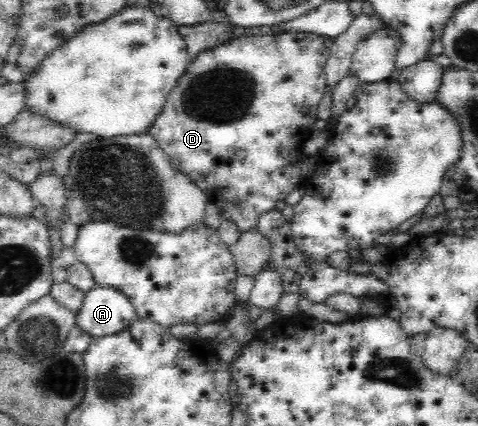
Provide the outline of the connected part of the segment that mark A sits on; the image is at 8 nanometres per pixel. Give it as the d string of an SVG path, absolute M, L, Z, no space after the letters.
M98 285L85 293L82 307L75 314L76 326L92 338L122 332L135 316L130 299L117 289Z

